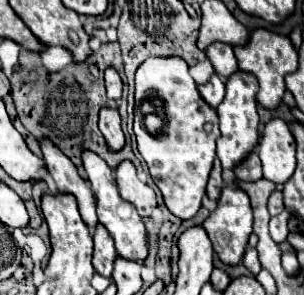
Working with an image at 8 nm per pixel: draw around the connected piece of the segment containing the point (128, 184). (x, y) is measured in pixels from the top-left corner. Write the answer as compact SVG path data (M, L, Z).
M121 162L115 170L115 180L117 180L117 186L119 186L119 192L121 196L131 202L139 216L151 216L151 212L155 210L157 206L157 200L155 200L155 192L137 178L137 172L135 172L135 166L131 162Z

